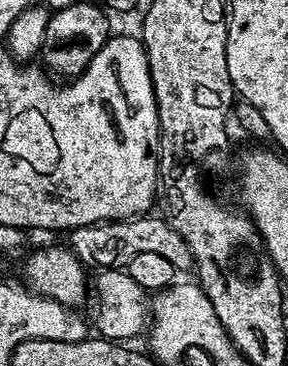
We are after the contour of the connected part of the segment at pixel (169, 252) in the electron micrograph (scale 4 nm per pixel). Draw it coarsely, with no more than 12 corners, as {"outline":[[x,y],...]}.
{"outline":[[143,214],[71,228],[90,270],[124,270],[161,254],[175,270],[194,255],[169,219]]}

